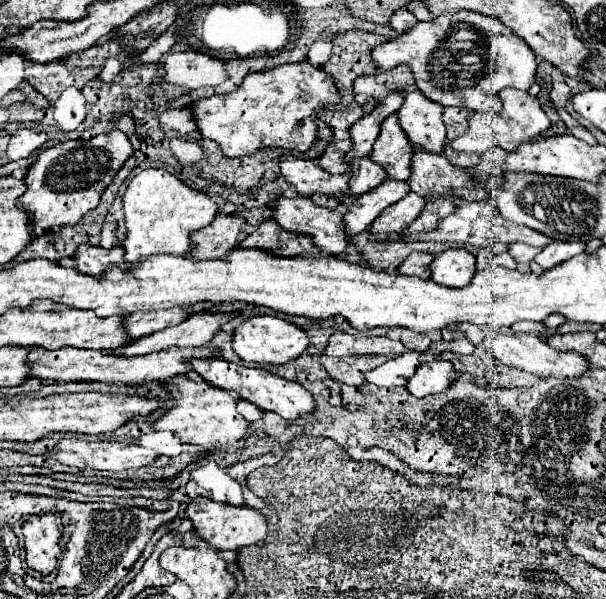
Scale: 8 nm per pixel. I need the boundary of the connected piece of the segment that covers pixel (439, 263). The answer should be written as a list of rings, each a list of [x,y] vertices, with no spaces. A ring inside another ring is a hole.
[[[451,248],[431,262],[431,280],[449,288],[463,288],[475,274],[475,256],[465,248]]]

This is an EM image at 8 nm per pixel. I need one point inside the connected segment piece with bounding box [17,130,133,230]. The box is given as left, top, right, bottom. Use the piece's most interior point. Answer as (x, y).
(67, 180)

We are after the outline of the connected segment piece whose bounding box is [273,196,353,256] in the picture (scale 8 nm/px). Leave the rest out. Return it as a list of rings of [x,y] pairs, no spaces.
[[[281,196],[275,204],[273,218],[289,232],[295,234],[309,234],[313,236],[313,244],[321,250],[321,254],[333,254],[333,256],[343,256],[347,250],[353,246],[349,236],[345,234],[345,222],[343,222],[343,212],[341,210],[327,210],[321,206],[315,206],[311,198],[295,196],[295,198],[285,198]]]

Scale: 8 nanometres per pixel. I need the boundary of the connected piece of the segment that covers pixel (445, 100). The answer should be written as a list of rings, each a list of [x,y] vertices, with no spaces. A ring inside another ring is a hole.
[[[469,10],[439,14],[431,22],[417,22],[411,30],[373,50],[379,68],[409,64],[417,88],[441,106],[461,106],[473,112],[501,110],[499,92],[507,86],[527,90],[535,82],[537,56],[501,20]]]

